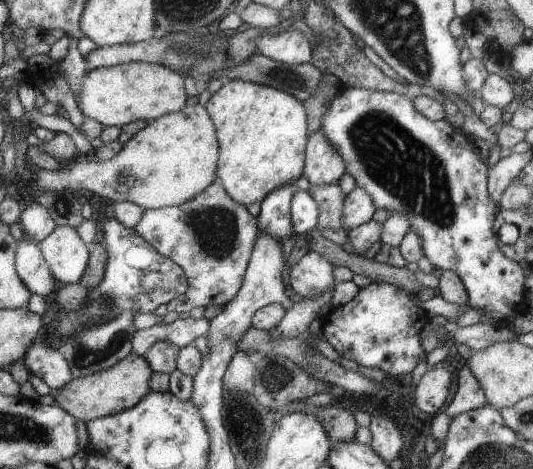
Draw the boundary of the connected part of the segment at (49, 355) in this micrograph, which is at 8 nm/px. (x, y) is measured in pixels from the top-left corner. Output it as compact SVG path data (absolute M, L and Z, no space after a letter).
M32 342L28 346L24 363L31 373L45 381L52 391L74 378L60 350L48 347L44 342Z

